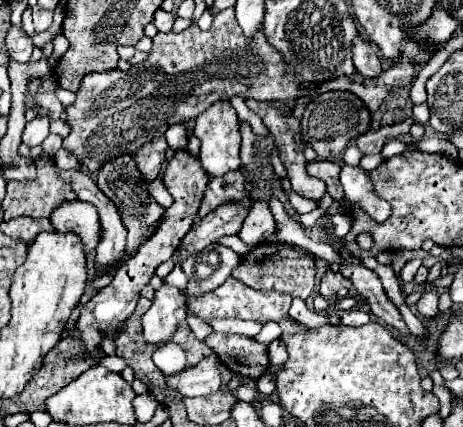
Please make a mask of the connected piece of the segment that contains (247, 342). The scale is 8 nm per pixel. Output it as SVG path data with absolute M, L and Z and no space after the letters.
M213 332L205 337L205 345L215 351L219 361L227 365L229 371L241 377L259 379L269 367L267 343L253 343L249 337Z

